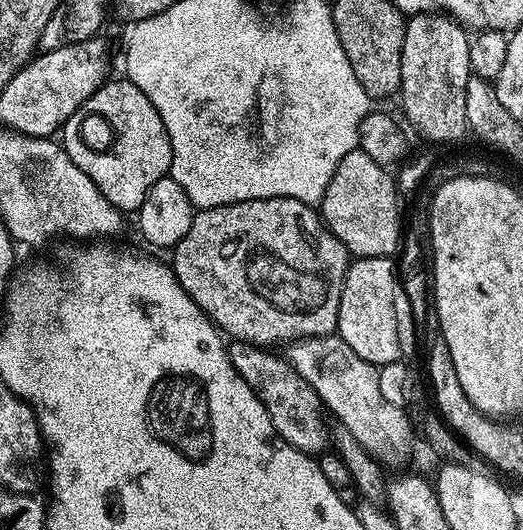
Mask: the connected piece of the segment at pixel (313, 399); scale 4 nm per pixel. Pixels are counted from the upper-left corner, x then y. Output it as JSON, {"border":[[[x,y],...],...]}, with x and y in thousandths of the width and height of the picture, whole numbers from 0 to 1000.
{"border":[[[442,640],[436,649],[440,681],[447,696],[486,734],[497,751],[505,774],[516,791],[516,806],[543,834],[587,857],[616,857],[627,845],[625,779],[610,755],[604,736],[574,713],[574,706],[554,689],[553,677],[530,672],[530,662],[511,660],[489,649],[472,649],[468,642]]]}

